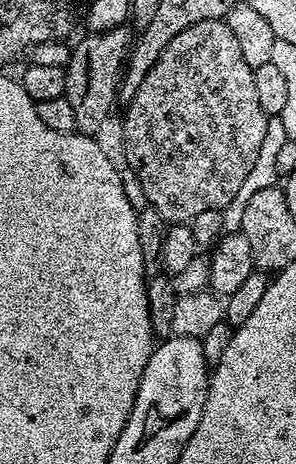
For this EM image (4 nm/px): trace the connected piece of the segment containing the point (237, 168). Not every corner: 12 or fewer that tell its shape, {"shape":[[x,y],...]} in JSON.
{"shape":[[227,21],[169,40],[126,103],[164,222],[222,211],[269,115]]}

